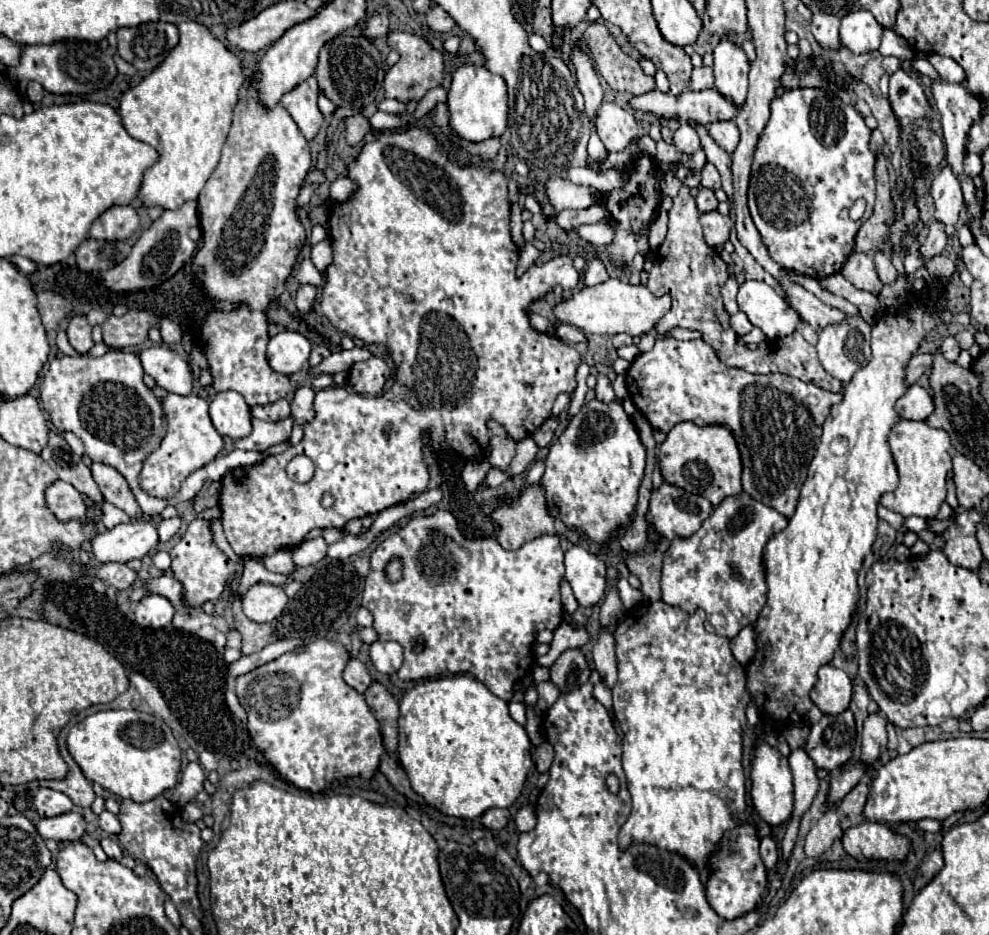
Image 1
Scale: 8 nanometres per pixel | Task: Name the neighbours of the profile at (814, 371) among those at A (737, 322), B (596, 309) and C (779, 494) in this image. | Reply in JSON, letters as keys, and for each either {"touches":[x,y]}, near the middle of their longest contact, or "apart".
{"A":{"touches":[732,327]},"B":{"touches":[660,295]},"C":{"touches":[766,373]}}

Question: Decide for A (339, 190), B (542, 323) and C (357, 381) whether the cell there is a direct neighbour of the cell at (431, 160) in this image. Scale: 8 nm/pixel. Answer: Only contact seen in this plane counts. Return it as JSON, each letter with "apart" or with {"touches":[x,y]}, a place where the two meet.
{"A":{"touches":[353,192]},"B":{"touches":[537,328]},"C":{"touches":[361,393]}}

